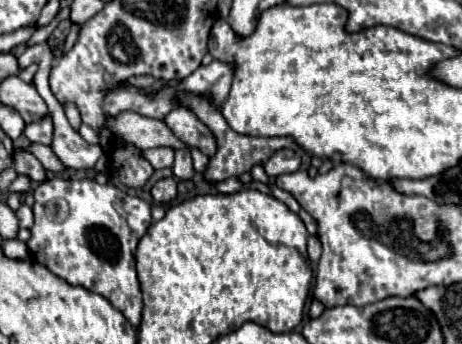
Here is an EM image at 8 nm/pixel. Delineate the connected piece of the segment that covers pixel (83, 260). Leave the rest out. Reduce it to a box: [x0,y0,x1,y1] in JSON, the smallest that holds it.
[27,178,151,326]

